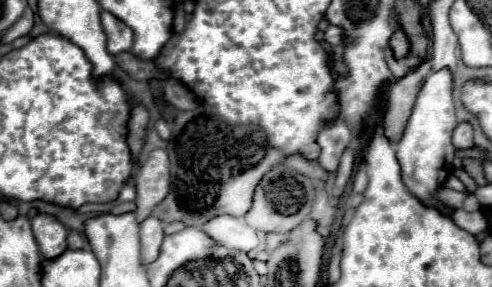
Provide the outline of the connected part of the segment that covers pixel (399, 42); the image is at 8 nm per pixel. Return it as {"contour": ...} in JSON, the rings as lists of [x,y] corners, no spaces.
{"contour":[[[397,26],[397,30],[393,32],[391,40],[389,40],[389,48],[393,50],[393,56],[395,58],[405,58],[409,54],[409,48],[411,48],[411,42],[405,34],[405,30],[401,26]]]}

